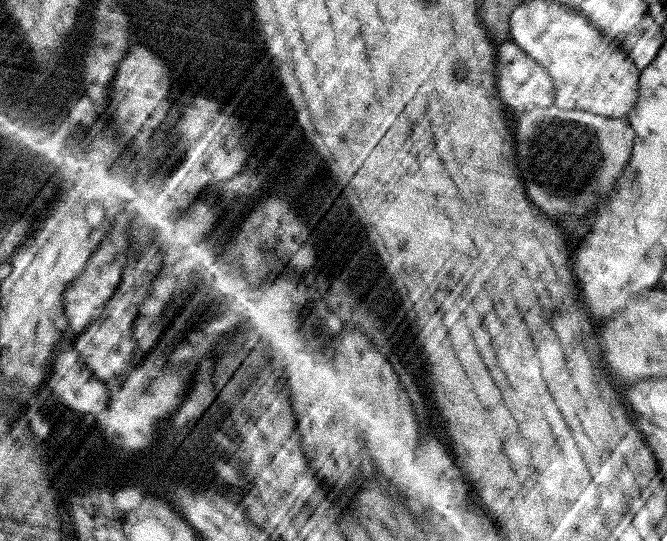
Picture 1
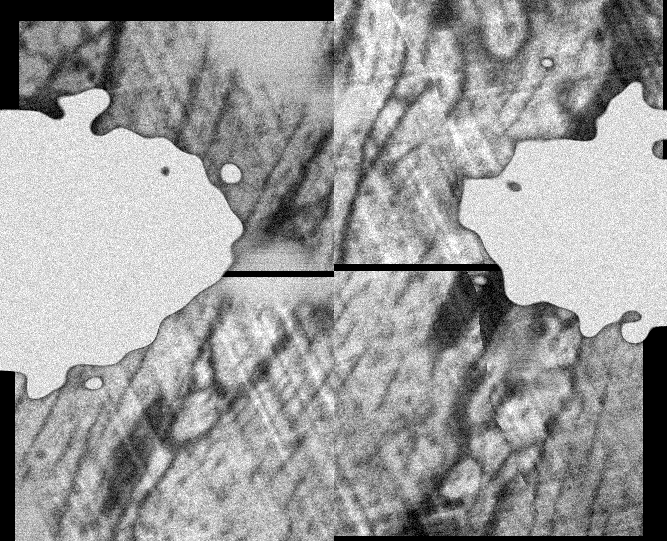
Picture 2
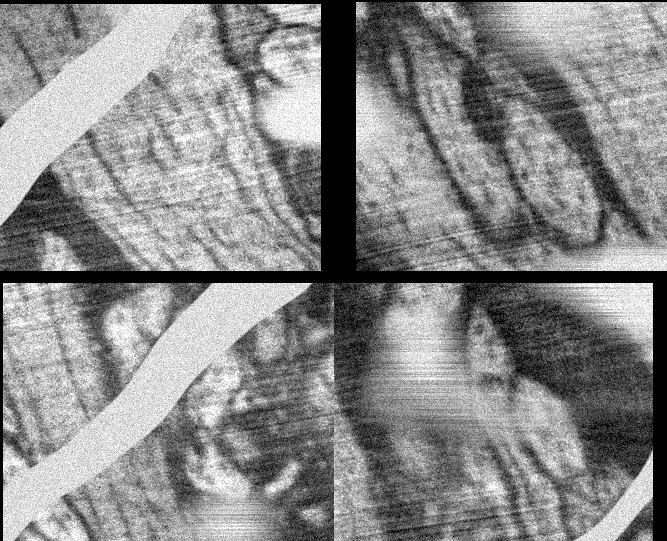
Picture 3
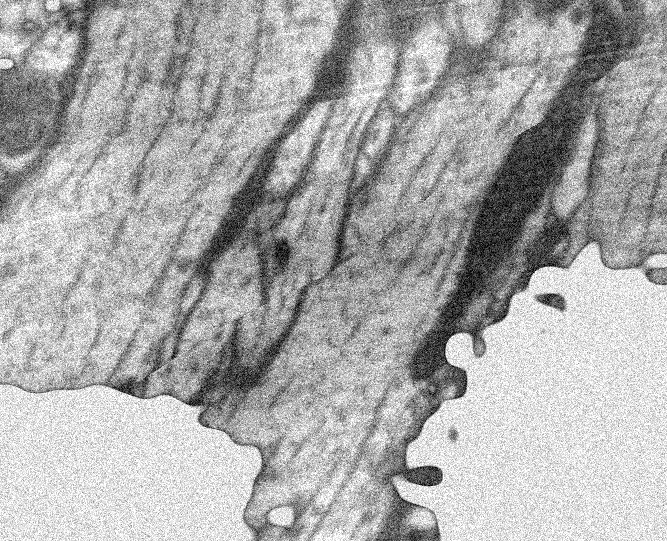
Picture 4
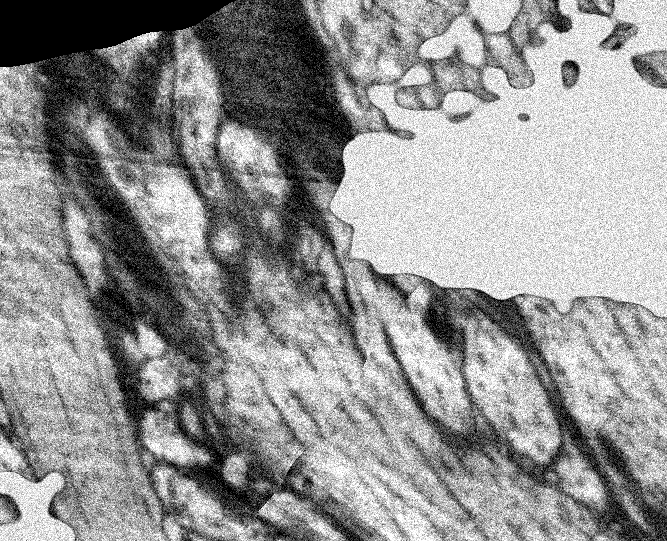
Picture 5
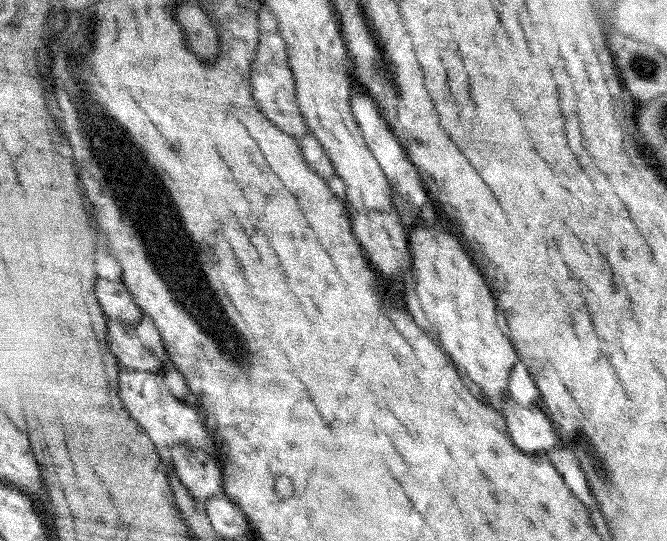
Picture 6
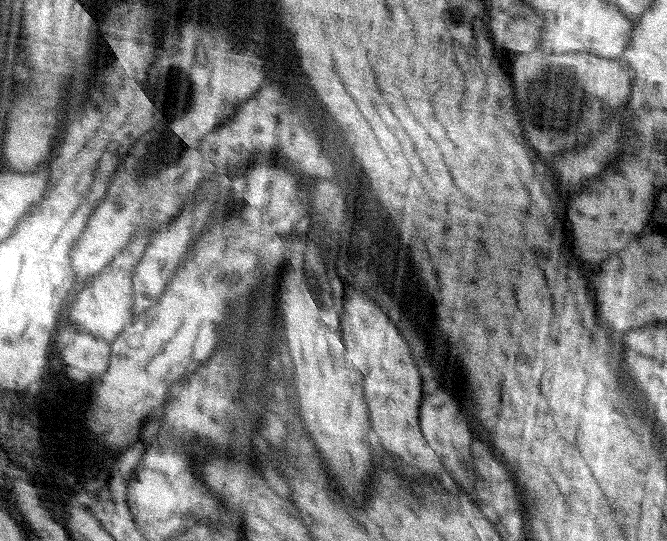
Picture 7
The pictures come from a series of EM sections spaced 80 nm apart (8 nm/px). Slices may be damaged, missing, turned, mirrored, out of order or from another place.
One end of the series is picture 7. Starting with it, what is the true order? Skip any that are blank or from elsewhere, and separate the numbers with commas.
7, 1, 3, 5, 4, 2, 6

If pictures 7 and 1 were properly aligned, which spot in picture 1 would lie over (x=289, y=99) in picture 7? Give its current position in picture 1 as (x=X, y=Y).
(x=290, y=153)

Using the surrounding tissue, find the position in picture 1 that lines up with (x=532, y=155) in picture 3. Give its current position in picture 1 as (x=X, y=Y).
(x=357, y=372)

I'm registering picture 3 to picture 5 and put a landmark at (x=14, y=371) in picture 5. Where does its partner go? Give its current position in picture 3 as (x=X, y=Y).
(x=14, y=372)

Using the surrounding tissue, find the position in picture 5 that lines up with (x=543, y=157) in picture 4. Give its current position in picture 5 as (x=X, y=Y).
(x=119, y=243)

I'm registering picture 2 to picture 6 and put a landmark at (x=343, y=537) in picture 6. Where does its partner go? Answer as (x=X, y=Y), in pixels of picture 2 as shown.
(x=352, y=500)

